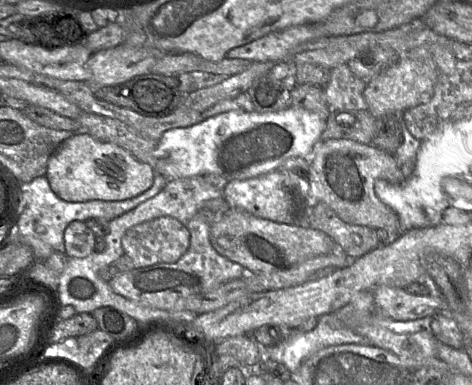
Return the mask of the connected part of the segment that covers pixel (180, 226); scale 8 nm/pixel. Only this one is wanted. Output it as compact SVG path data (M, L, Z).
M162 216L131 227L122 237L123 254L119 262L110 268L110 279L121 272L135 268L153 266L178 261L188 250L190 233L186 224L170 217Z

